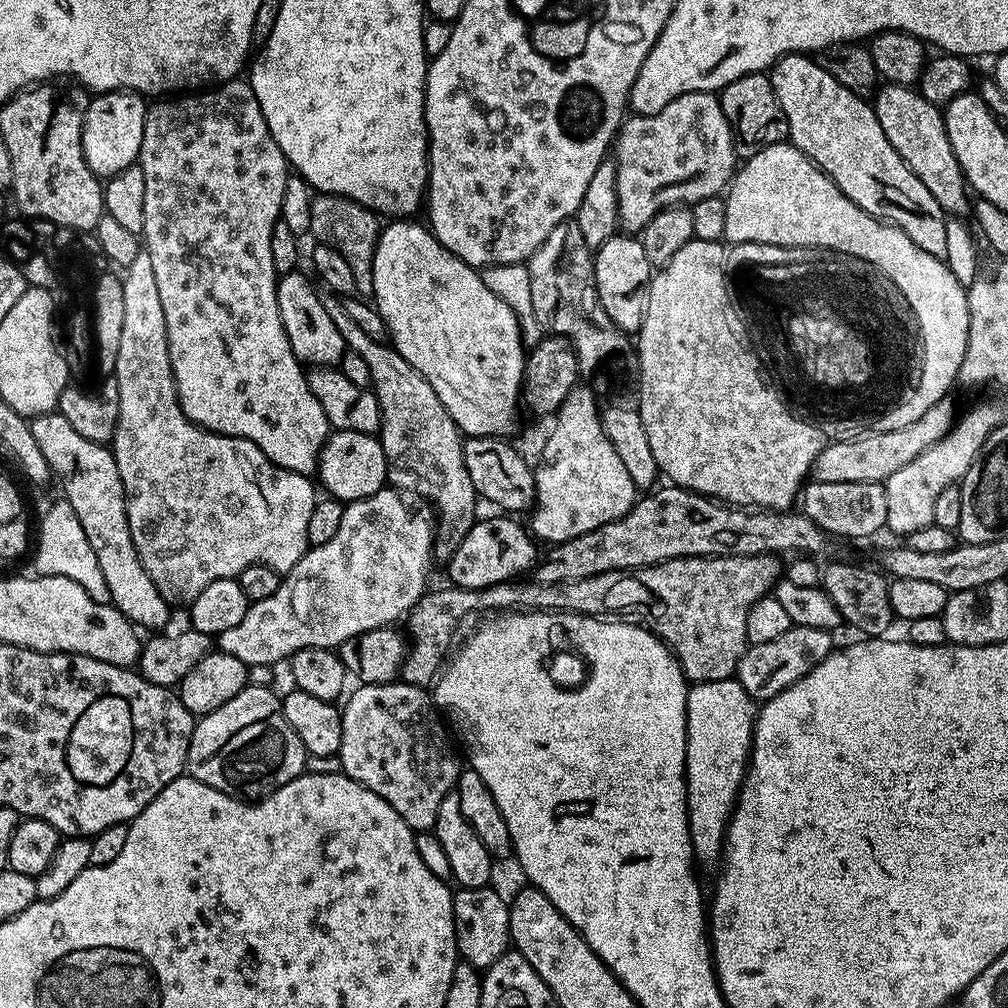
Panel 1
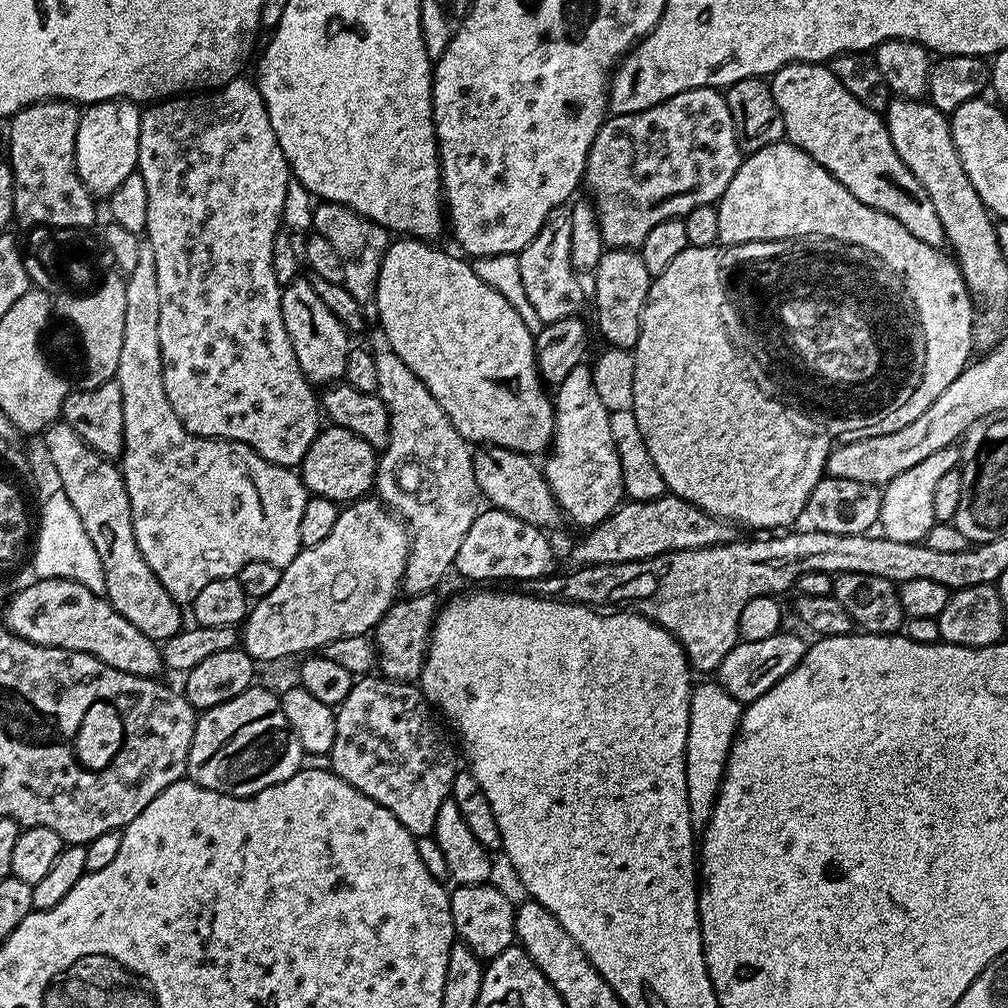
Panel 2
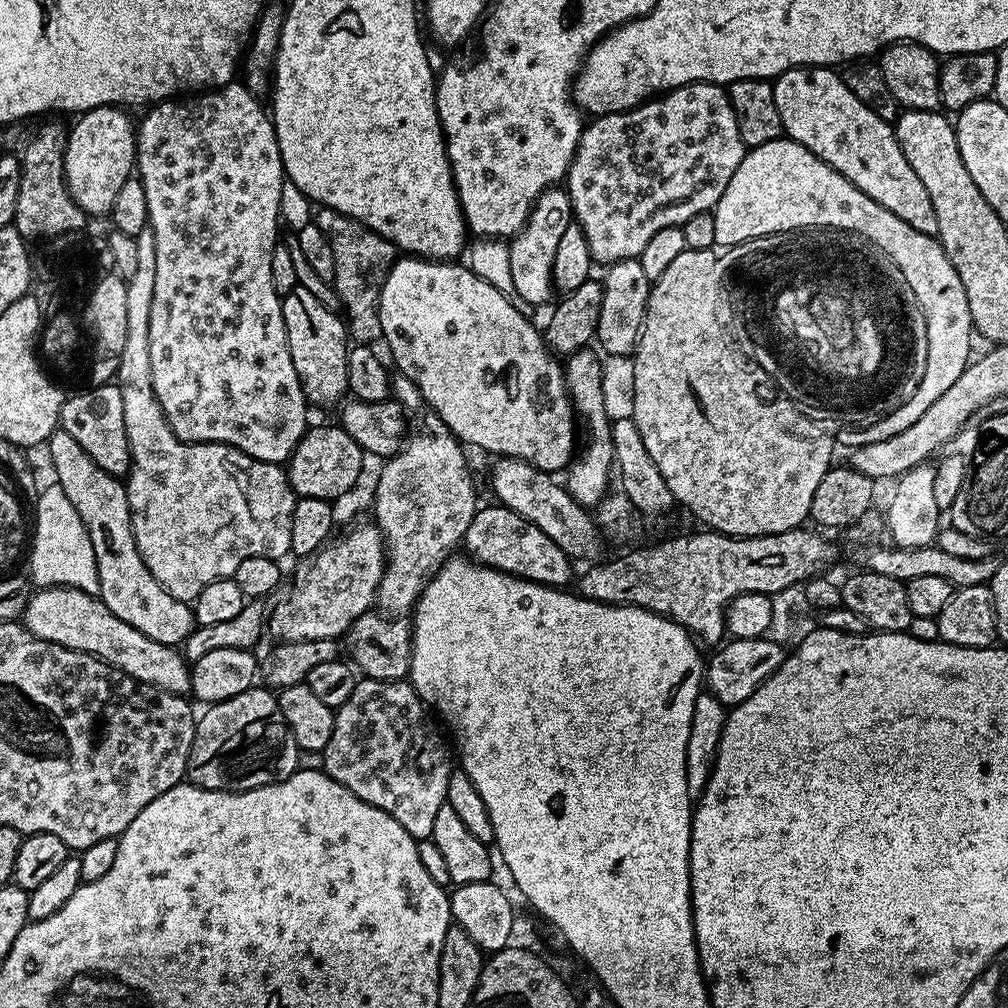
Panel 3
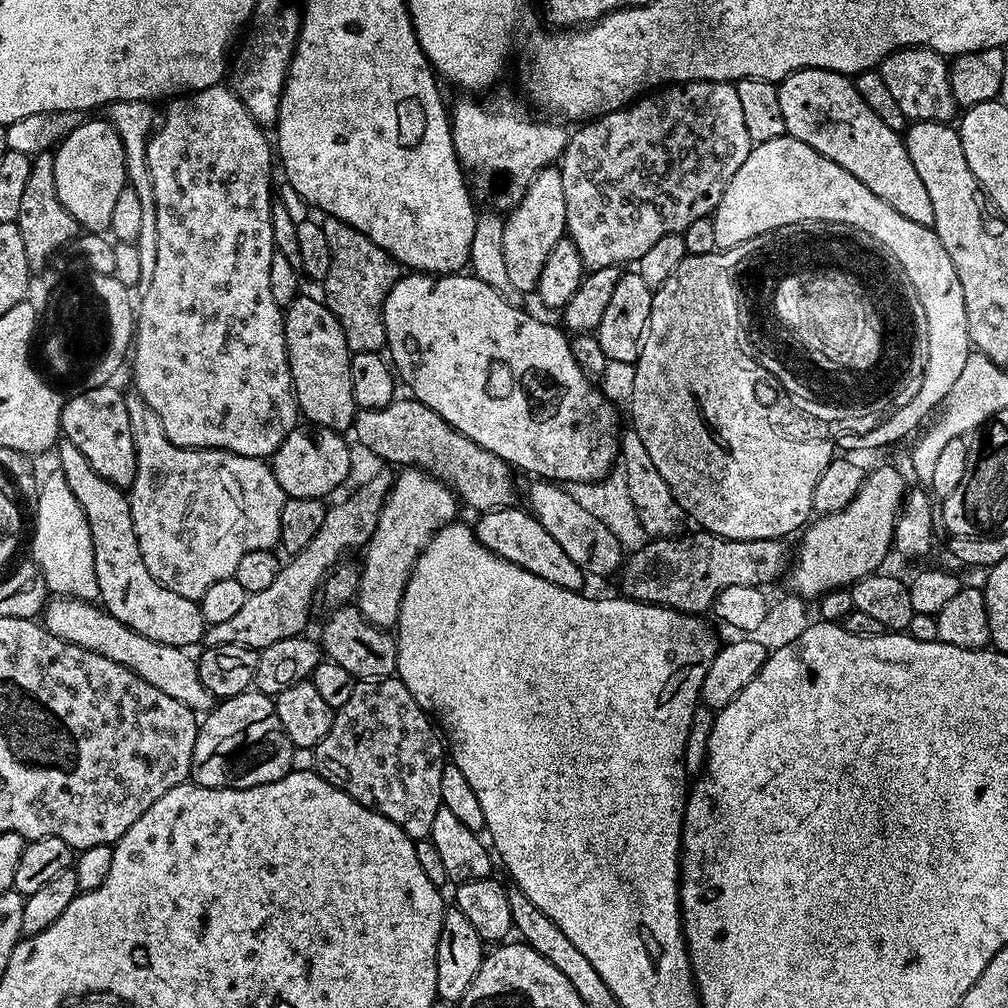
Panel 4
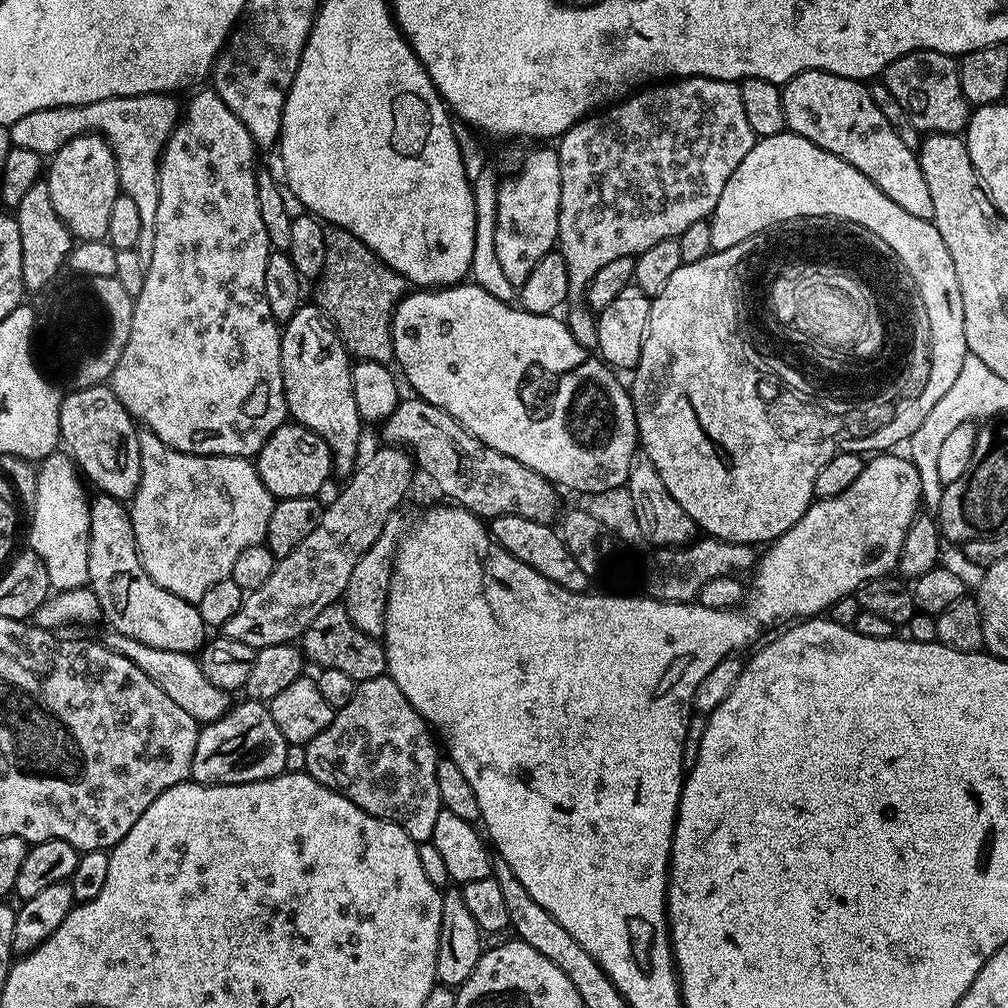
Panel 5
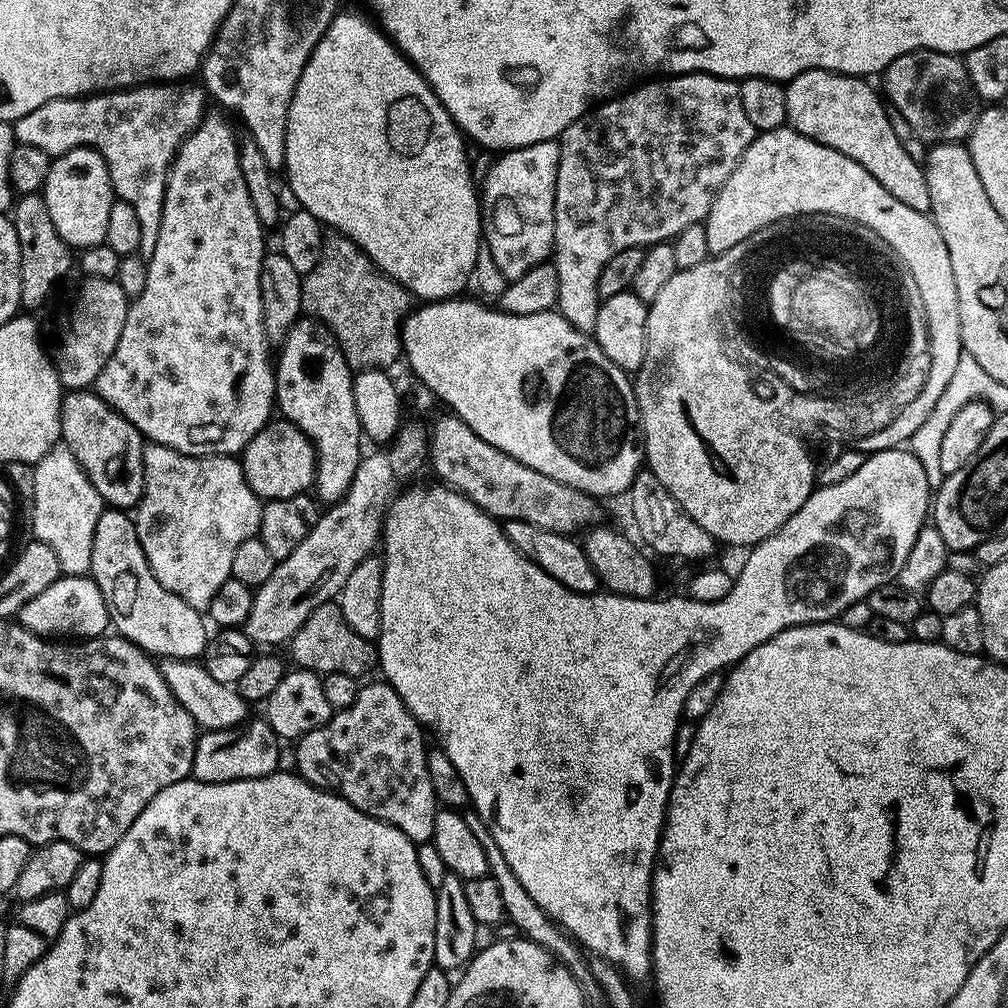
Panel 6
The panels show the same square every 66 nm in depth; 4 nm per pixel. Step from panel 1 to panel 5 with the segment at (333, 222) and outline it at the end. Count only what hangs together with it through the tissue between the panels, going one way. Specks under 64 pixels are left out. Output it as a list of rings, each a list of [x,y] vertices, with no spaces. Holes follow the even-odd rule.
[[[329,227],[325,231],[326,238],[326,263],[324,270],[318,277],[320,285],[316,288],[315,303],[327,314],[344,349],[349,357],[356,360],[373,360],[379,364],[388,364],[393,359],[392,354],[392,315],[396,305],[400,303],[406,292],[406,281],[403,276],[397,274],[393,268],[376,259],[376,255],[356,237],[353,232],[347,232],[345,228]]]

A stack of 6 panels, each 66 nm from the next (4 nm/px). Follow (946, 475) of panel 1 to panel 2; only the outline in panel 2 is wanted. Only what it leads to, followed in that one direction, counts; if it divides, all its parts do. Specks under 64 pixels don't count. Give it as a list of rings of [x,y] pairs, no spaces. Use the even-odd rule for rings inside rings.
[[[953,446],[938,450],[938,454],[930,454],[930,458],[918,462],[918,466],[910,466],[910,470],[898,474],[898,478],[883,485],[878,528],[883,536],[890,538],[890,542],[918,544],[927,541],[930,530],[937,523],[934,516],[934,490],[943,475],[957,470],[960,460],[958,449]]]

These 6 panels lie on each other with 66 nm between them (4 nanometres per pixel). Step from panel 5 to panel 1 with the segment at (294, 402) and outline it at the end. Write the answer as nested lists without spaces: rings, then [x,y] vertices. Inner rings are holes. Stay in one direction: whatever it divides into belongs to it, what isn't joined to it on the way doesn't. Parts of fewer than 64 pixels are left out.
[[[303,271],[285,272],[277,279],[278,310],[286,338],[290,338],[292,353],[304,366],[336,366],[344,357],[346,345],[338,326],[330,322],[326,306],[320,301],[321,293],[312,289],[312,284],[302,274]]]

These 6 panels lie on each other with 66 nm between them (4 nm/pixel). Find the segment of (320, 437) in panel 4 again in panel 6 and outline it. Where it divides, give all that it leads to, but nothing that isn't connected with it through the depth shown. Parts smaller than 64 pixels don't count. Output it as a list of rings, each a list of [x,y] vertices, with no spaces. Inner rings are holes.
[[[285,418],[273,419],[262,430],[258,430],[258,434],[254,434],[254,438],[250,438],[250,442],[244,447],[239,461],[250,490],[254,490],[254,494],[264,502],[305,495],[316,479],[316,450],[312,441],[297,425]]]

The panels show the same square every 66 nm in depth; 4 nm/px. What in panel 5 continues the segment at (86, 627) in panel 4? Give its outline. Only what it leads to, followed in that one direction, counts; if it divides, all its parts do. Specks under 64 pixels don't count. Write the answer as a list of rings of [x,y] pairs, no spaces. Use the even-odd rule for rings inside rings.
[[[112,634],[109,637],[106,640],[108,647],[118,654],[130,658],[130,662],[134,662],[134,666],[138,666],[138,670],[142,670],[142,674],[146,674],[146,678],[150,678],[150,682],[162,686],[162,690],[166,690],[166,695],[175,704],[182,706],[182,710],[186,710],[186,714],[190,714],[190,718],[194,718],[201,725],[206,725],[228,713],[229,693],[214,686],[214,682],[210,682],[210,678],[206,678],[202,674],[202,666],[195,655],[178,650],[158,650],[154,646],[146,646],[129,636]]]

